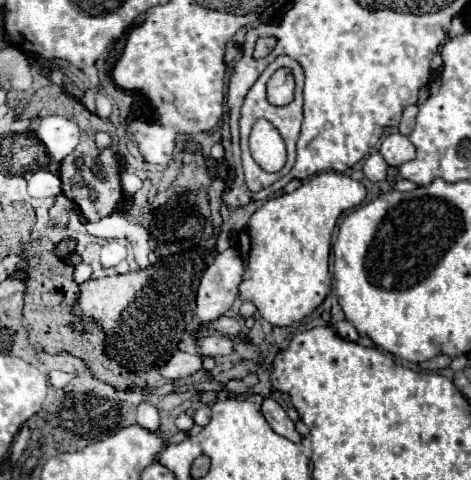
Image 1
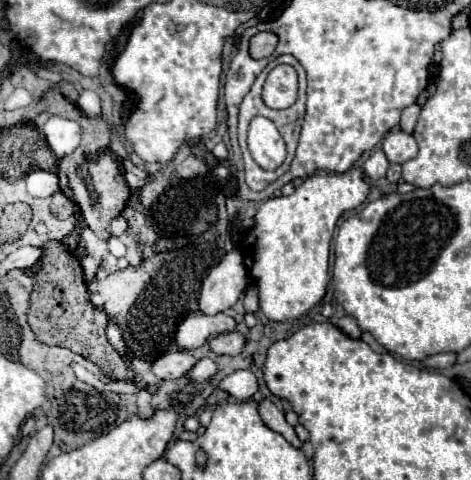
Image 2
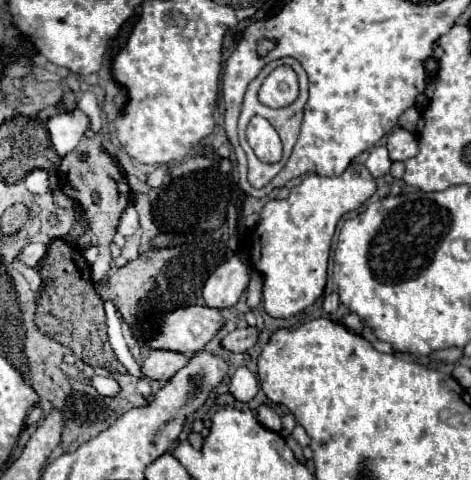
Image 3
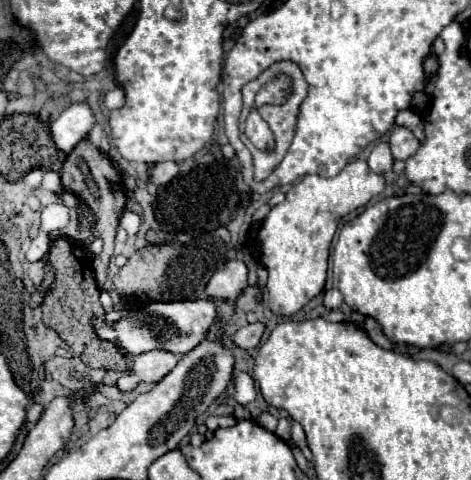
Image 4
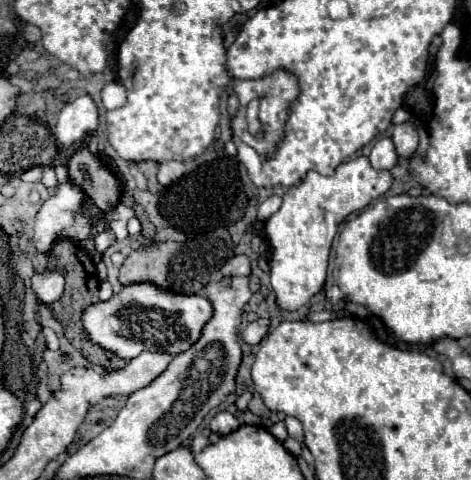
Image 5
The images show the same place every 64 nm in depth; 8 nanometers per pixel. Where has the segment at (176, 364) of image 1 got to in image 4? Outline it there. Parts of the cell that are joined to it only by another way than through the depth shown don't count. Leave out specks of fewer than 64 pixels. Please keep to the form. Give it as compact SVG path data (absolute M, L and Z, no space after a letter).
M152 350L134 356L130 366L130 376L124 376L118 380L120 390L134 390L140 382L160 382L176 364L180 362L178 354L164 352L164 350Z

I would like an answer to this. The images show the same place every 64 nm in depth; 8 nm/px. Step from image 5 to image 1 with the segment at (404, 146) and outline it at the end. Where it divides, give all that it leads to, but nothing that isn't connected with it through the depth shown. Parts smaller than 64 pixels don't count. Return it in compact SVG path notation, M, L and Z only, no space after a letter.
M392 132L382 140L380 154L390 166L398 166L412 160L416 156L416 148L412 148L412 142L404 134Z

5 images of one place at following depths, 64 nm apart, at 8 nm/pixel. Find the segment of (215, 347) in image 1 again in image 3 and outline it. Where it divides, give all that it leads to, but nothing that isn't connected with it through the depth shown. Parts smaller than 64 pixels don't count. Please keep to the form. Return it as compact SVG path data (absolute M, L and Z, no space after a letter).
M244 328L244 330L228 332L220 340L220 344L222 344L222 348L226 348L230 352L246 352L246 350L250 350L256 344L256 338L258 338L258 330L256 328Z

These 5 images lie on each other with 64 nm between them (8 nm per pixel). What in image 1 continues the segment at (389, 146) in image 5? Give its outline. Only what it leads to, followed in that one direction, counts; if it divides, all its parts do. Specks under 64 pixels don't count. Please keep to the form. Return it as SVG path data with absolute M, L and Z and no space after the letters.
M378 152L370 154L368 160L364 162L364 176L370 182L382 182L382 180L386 180L386 170L388 170L388 164L386 164L386 160Z

